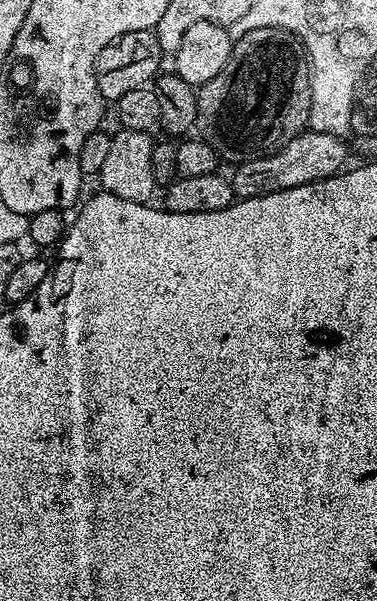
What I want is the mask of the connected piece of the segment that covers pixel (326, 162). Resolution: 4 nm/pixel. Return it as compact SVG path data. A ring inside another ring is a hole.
M304 130L300 136L293 138L281 150L271 156L250 160L238 165L229 179L236 197L264 196L277 190L293 190L293 186L305 186L309 182L324 180L336 176L348 167L348 141L342 136L334 136L328 132Z

